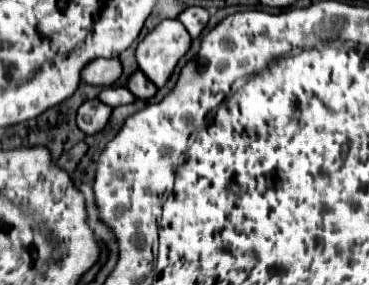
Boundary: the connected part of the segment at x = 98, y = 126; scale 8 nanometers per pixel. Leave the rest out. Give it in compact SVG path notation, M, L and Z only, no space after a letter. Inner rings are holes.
M99 99L85 101L77 111L77 125L79 125L79 129L83 133L95 135L107 125L107 121L111 117L111 111L113 109L109 105L105 105L105 103L101 103Z

